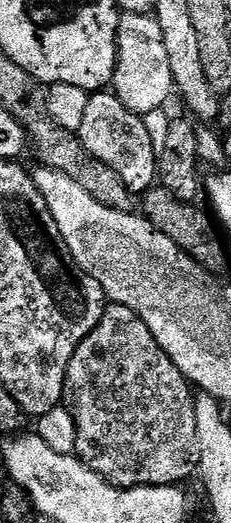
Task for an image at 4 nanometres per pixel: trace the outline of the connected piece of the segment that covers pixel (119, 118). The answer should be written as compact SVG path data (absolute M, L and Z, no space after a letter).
M104 89L91 95L77 134L85 149L89 149L97 161L105 161L105 165L109 165L109 169L125 181L132 193L146 193L156 186L157 154L152 141L149 141L148 130L142 118L134 115L110 90Z

